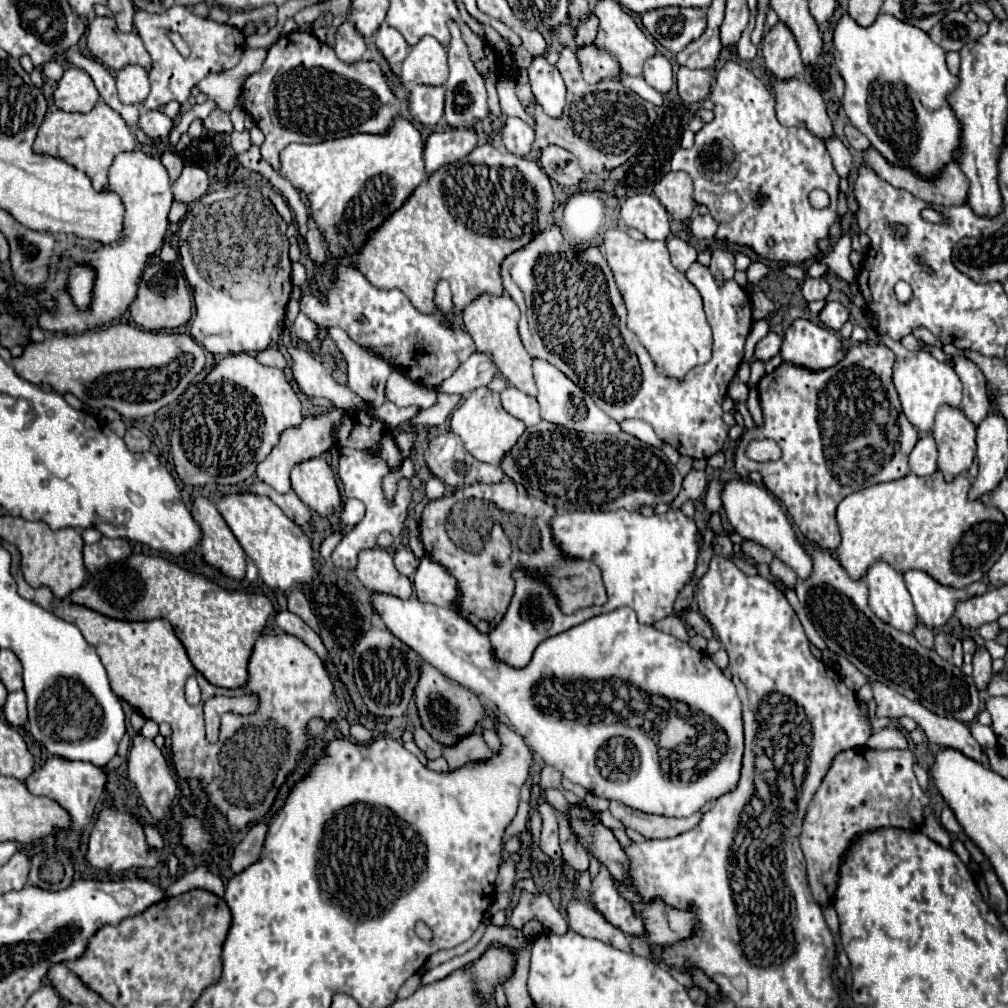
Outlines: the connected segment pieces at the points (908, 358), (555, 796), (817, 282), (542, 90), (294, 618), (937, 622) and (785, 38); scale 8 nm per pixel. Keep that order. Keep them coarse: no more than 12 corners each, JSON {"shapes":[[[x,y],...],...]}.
{"shapes":[[[885,334],[895,354],[893,384],[903,414],[931,432],[941,404],[961,404],[949,362],[909,351]],[[543,790],[553,808],[567,814],[569,802],[559,790]],[[805,278],[803,298],[823,300],[829,294],[825,278]],[[543,56],[527,68],[535,100],[561,116],[565,82]],[[279,610],[275,620],[287,634],[301,638],[327,660],[327,650],[297,614]],[[903,572],[917,618],[943,626],[959,600],[983,594],[983,580],[963,590],[937,584],[927,572]],[[785,24],[765,32],[767,68],[785,80],[803,72],[803,60]]]}

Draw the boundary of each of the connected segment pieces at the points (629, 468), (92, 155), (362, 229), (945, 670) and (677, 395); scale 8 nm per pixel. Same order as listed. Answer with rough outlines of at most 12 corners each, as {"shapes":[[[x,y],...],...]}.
{"shapes":[[[539,422],[499,468],[557,512],[669,504],[683,476],[631,434]],[[105,102],[87,114],[53,110],[35,152],[107,184],[115,154],[135,142]],[[423,140],[289,144],[281,174],[309,196],[337,262],[425,180]],[[827,550],[795,584],[829,650],[937,716],[973,722],[973,678],[873,616]],[[551,224],[501,262],[531,356],[613,420],[707,460],[753,324],[735,280],[685,276],[707,364],[657,372],[597,246]]]}

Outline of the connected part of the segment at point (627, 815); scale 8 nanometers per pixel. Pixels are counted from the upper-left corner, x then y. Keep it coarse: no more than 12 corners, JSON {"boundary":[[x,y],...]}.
{"boundary":[[621,802],[609,812],[645,838],[673,838],[691,830],[701,812],[687,818],[645,814]]}

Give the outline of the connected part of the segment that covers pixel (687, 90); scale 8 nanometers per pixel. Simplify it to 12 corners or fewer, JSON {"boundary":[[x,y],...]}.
{"boundary":[[679,68],[677,88],[683,102],[709,94],[707,70]]}

